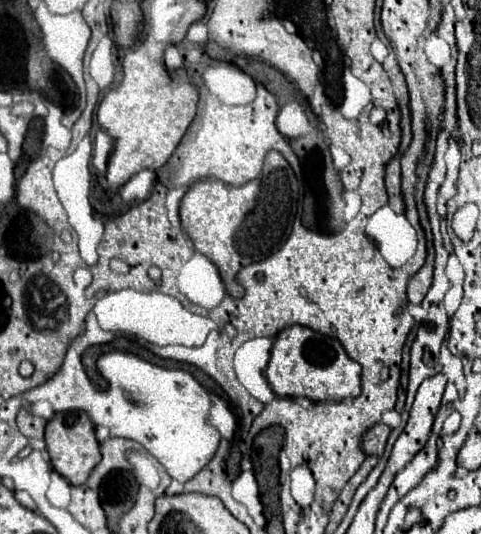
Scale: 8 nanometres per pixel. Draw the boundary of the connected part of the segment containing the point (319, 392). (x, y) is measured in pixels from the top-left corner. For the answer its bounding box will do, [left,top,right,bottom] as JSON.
[265,325,361,401]

